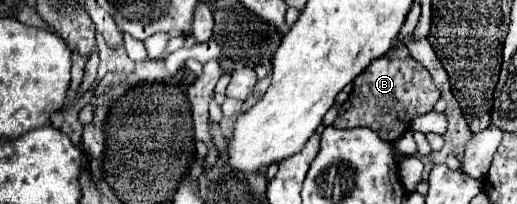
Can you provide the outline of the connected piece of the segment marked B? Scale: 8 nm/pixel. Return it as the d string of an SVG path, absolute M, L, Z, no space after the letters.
M396 42L390 54L374 60L364 74L360 74L352 82L352 92L348 100L338 110L334 120L336 128L354 128L368 126L372 128L384 142L396 142L408 128L410 122L420 116L432 112L436 100L440 98L440 90L434 86L430 72L416 62L402 42Z

